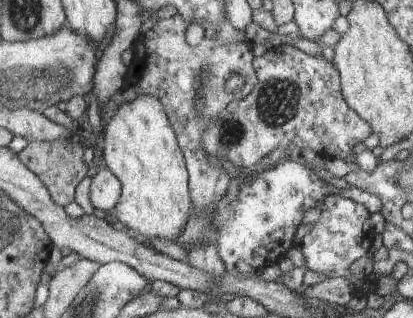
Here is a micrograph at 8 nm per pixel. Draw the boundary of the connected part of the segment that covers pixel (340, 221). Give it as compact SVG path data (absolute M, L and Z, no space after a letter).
M331 195L324 200L324 206L319 220L313 223L313 228L306 234L299 246L309 270L333 277L345 277L354 289L354 294L362 295L365 286L361 279L349 274L349 265L367 252L371 246L375 232L371 228L368 210L359 203L346 199L341 195Z

